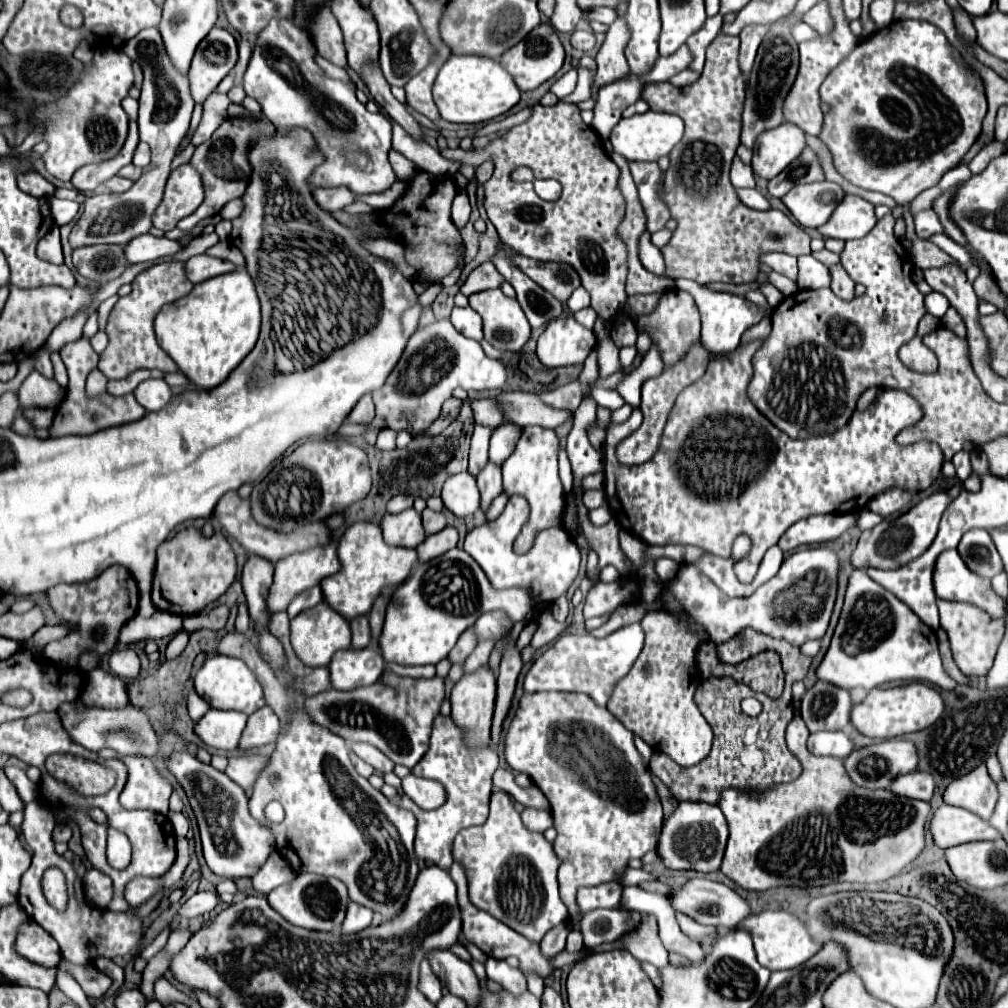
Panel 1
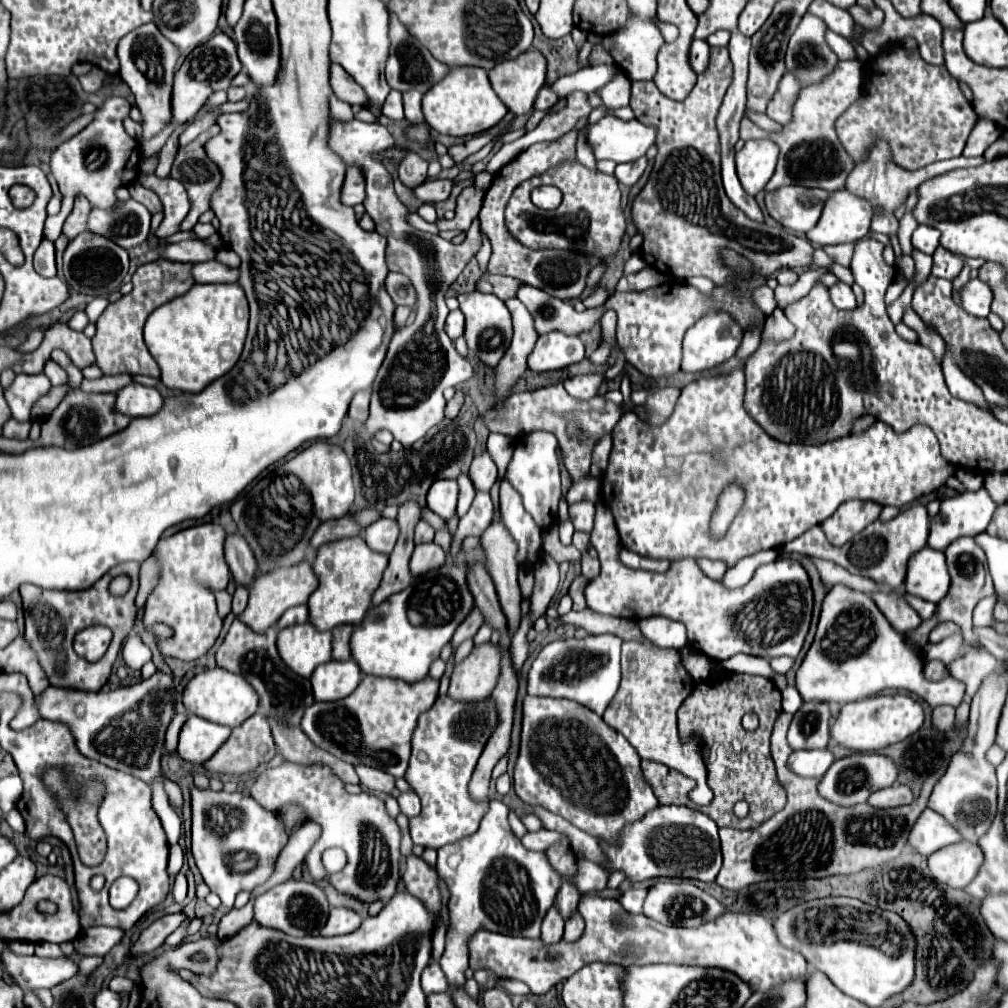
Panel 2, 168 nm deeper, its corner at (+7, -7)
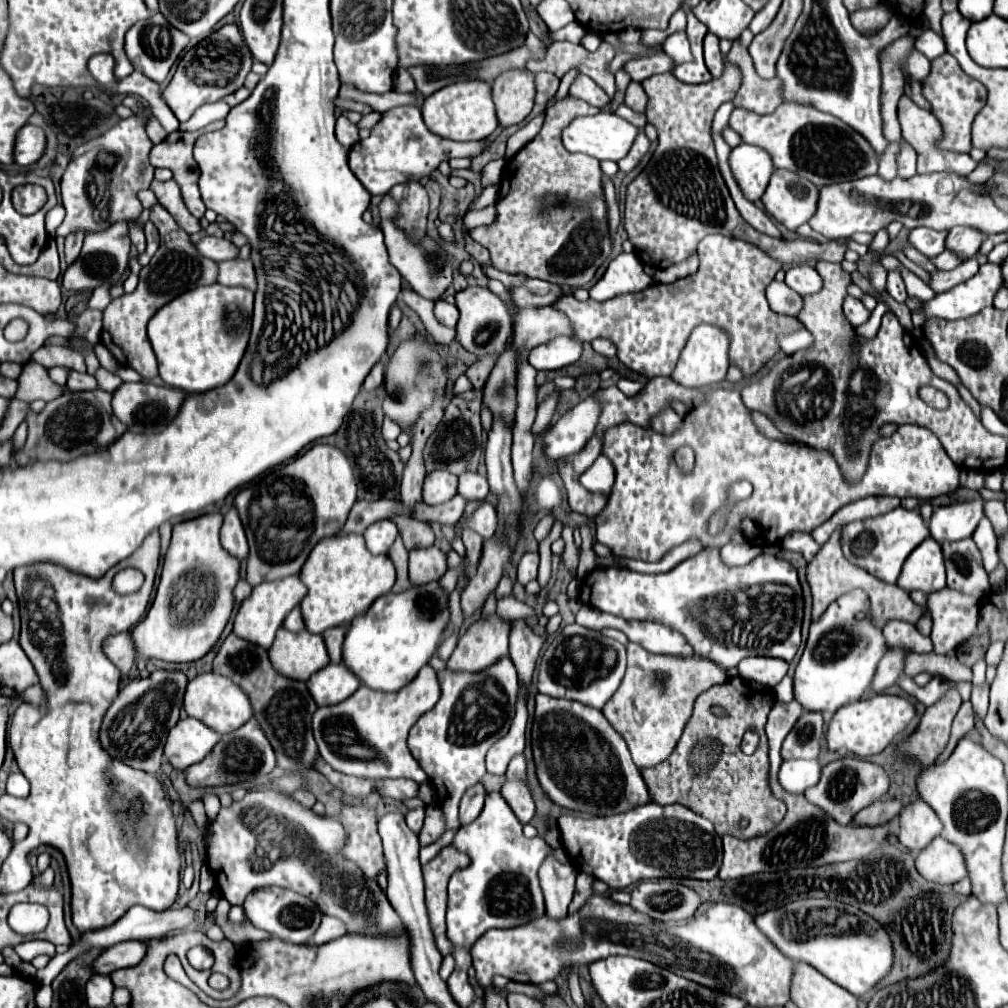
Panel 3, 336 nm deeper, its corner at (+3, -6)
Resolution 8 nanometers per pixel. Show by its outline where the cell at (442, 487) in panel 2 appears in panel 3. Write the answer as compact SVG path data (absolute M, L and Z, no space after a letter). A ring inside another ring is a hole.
M432 471L424 479L422 499L428 505L444 503L446 499L452 499L456 495L456 485L458 485L456 475L450 475L448 471Z

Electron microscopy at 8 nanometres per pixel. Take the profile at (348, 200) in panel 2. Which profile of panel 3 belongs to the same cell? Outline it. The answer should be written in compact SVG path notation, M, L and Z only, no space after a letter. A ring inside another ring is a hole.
M394 107L382 113L380 121L370 129L370 135L366 139L360 139L352 145L348 153L348 165L358 181L370 191L370 195L386 195L398 183L418 181L430 175L442 161L450 161L454 157L474 159L484 153L486 147L486 141L458 143L440 139L426 129L418 107Z

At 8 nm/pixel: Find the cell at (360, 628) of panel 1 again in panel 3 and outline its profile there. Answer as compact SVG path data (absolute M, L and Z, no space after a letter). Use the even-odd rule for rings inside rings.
M334 627L334 629L326 629L322 633L328 655L330 655L330 663L342 663L342 641L346 635L346 627Z

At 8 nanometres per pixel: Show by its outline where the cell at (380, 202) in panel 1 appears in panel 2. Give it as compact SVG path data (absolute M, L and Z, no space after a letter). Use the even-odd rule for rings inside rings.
M426 180L412 190L414 198L420 202L444 202L450 196L452 180Z

